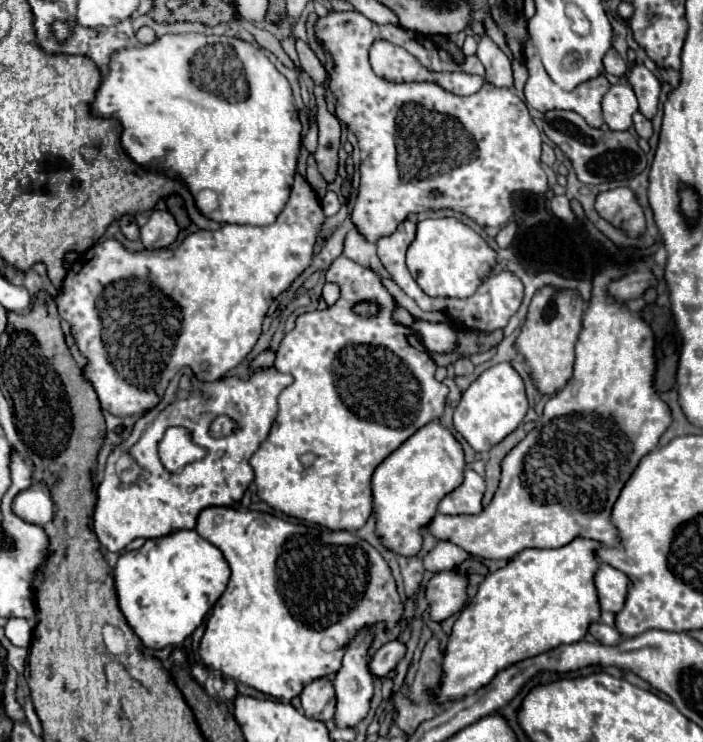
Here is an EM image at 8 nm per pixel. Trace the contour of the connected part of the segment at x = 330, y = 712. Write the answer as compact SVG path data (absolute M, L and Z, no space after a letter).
M320 678L310 682L302 694L302 710L308 718L320 720L320 722L328 722L334 718L334 706L336 706L336 698L334 698L334 686L330 680Z

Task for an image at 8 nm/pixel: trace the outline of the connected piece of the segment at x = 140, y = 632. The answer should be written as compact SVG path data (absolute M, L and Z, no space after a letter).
M178 530L178 532L162 536L162 538L146 540L146 544L142 548L132 550L132 552L122 552L122 556L118 558L116 568L114 568L114 588L116 588L116 594L118 594L118 606L120 606L122 614L126 616L128 624L132 626L132 630L136 632L136 636L140 638L140 642L144 644L144 648L148 648L148 650L160 650L160 648L166 648L166 646L180 646L202 624L202 620L208 614L208 610L222 596L222 592L226 590L228 578L230 578L230 568L228 568L228 562L222 558L222 552L216 546L212 546L210 542L206 542L202 536L198 536L196 530Z

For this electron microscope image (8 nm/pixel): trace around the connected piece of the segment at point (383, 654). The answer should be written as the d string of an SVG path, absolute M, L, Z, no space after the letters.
M394 640L394 642L388 642L384 644L372 658L370 662L370 672L374 676L386 676L390 670L396 668L396 664L400 662L400 658L406 654L406 644L400 642L400 640Z

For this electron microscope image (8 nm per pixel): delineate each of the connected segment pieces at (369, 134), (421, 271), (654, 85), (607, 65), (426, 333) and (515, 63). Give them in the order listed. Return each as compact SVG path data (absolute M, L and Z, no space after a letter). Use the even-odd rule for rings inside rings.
M330 12L326 18L320 18L316 22L316 36L320 44L328 48L336 64L328 80L328 86L336 96L336 118L356 134L362 150L360 164L362 178L358 186L358 198L352 210L352 220L370 242L376 242L386 234L392 234L396 226L402 220L406 220L408 214L442 208L452 208L472 218L478 226L484 228L504 226L512 220L514 214L510 202L512 190L538 188L538 194L548 192L546 174L540 166L542 152L540 132L534 126L526 104L510 88L498 88L486 82L486 86L482 86L478 94L454 96L446 94L446 90L430 82L392 84L386 82L384 78L378 78L370 70L368 48L370 42L374 42L374 38L382 38L402 46L412 56L416 56L424 66L430 66L430 70L462 70L470 74L484 74L484 66L478 60L478 56L466 56L462 64L456 64L454 60L442 62L436 46L426 36L394 24L376 24L360 12ZM432 190L440 190L442 196L434 198Z
M428 218L418 222L416 238L408 246L406 266L412 278L428 296L468 298L490 274L496 252L468 226L456 218Z
M634 66L630 70L628 82L638 98L640 104L640 112L652 120L658 108L658 96L660 96L660 82L656 80L656 76L646 68L646 66Z
M610 48L604 54L602 64L604 64L604 70L610 72L610 74L614 74L614 76L624 76L624 72L626 72L626 60L614 48Z
M414 322L410 328L418 334L428 352L452 352L452 348L456 346L456 332L448 322Z
M512 60L512 74L514 74L514 88L522 90L526 84L526 68L522 66L520 60Z

